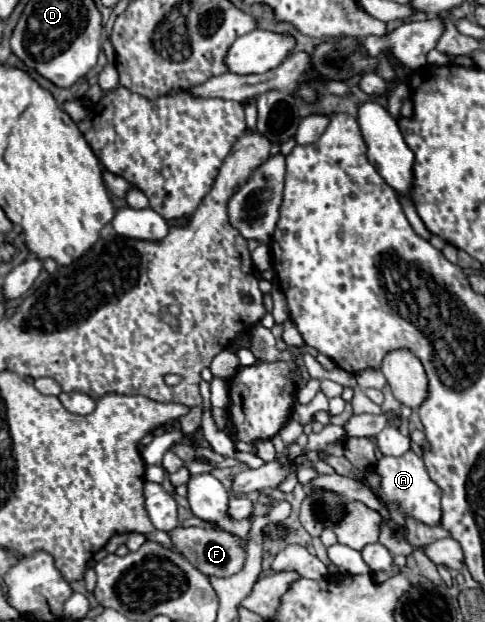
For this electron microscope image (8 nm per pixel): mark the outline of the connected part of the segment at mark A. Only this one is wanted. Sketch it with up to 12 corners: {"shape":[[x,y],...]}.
{"shape":[[413,451],[375,463],[381,507],[439,525],[439,485]]}

